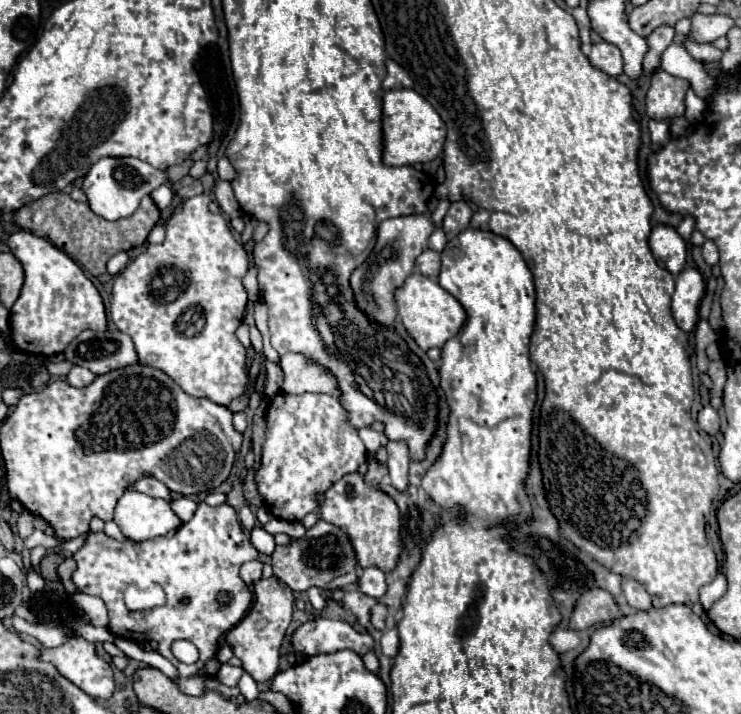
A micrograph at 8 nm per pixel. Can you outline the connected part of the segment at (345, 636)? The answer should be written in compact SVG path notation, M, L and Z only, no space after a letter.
M316 618L304 622L282 646L282 654L290 650L302 654L320 654L320 652L336 652L342 648L352 648L360 656L374 652L376 642L370 634L356 632L348 622L330 620L330 618Z

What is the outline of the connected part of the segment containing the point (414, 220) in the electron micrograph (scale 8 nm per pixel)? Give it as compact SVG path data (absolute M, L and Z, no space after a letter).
M412 214L400 218L388 218L378 226L378 240L372 254L366 258L362 266L358 266L350 276L350 288L354 292L356 308L370 318L370 322L394 328L396 326L396 306L394 306L394 290L412 274L416 256L426 248L428 236L434 226L430 222L430 214Z

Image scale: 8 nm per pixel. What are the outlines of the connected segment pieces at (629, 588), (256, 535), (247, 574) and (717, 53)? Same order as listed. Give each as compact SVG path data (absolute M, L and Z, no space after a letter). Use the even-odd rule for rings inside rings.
M624 578L624 580L622 580L622 594L624 594L626 602L628 602L630 606L638 608L638 610L646 610L646 608L652 606L650 596L648 596L648 592L644 590L644 586L638 584L638 582L632 580L632 578Z
M254 526L252 532L250 532L250 538L252 538L252 544L254 544L254 548L256 548L258 552L264 552L264 554L274 552L274 546L276 546L274 536L268 534L262 526Z
M258 560L246 562L246 564L240 568L240 578L242 578L246 584L254 584L256 580L260 580L260 578L262 578L262 562L258 562Z
M690 34L686 36L684 46L686 46L688 54L690 54L692 58L696 58L696 60L716 62L716 60L722 58L722 50L718 50L718 48L714 48L714 46L710 46L710 44L700 44L700 42L696 42Z

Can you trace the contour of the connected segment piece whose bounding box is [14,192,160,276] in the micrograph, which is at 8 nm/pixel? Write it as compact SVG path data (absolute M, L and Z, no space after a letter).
M52 192L48 196L42 196L40 200L30 202L24 208L20 208L14 216L16 224L22 230L30 230L30 232L50 240L56 248L60 248L70 258L74 258L92 276L106 274L106 262L114 254L122 252L122 250L128 252L130 248L144 244L150 230L156 226L158 218L160 218L160 210L150 196L142 198L138 210L130 218L110 222L110 220L104 220L104 218L96 216L94 212L90 212L86 202L74 202L64 192Z

